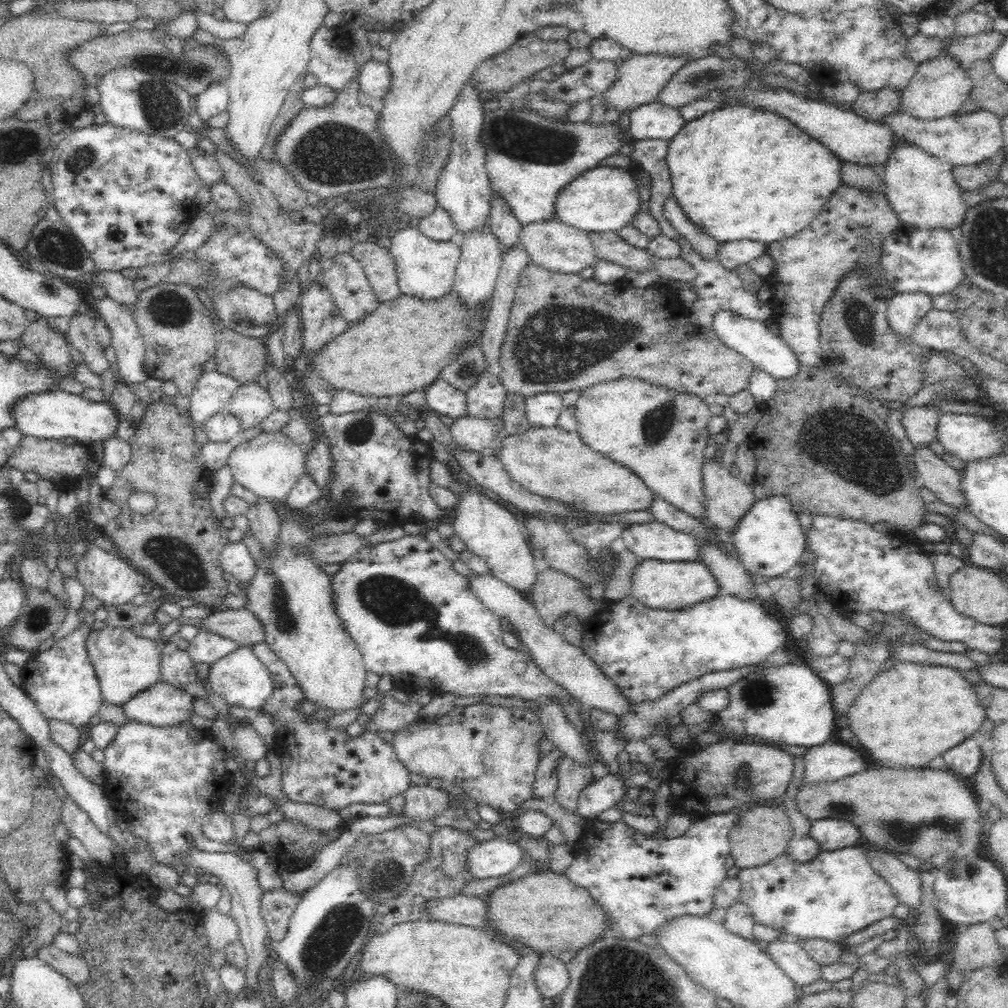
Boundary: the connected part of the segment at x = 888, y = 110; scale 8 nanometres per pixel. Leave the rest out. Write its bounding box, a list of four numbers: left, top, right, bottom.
[854,86,900,121]

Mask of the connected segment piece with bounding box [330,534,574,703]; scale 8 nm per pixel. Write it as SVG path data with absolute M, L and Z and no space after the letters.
M405 535L399 540L392 542L380 542L374 546L368 545L357 550L348 560L340 563L336 573L330 576L330 587L332 587L333 608L336 615L340 618L342 627L352 640L356 643L362 656L364 656L364 666L367 672L373 672L381 676L391 676L396 681L396 686L402 690L414 690L418 684L421 690L424 688L432 689L433 693L440 694L444 692L453 692L459 696L514 696L523 700L541 700L547 696L554 698L564 698L572 703L574 696L556 684L550 677L547 677L540 667L536 665L528 654L520 652L518 649L506 647L503 643L503 633L501 626L501 617L488 610L486 606L475 596L472 588L468 586L468 579L464 575L452 569L451 560L446 558L440 551L434 549L430 542L427 542L421 535Z

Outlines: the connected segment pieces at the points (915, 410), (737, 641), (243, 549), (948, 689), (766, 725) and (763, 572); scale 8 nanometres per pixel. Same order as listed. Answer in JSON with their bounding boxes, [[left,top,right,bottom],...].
[[900,406,941,447],[582,594,786,703],[219,540,255,583],[847,661,987,768],[715,663,836,747],[730,495,805,578]]

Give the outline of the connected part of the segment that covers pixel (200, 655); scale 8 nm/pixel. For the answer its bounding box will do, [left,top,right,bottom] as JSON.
[187,630,239,668]

